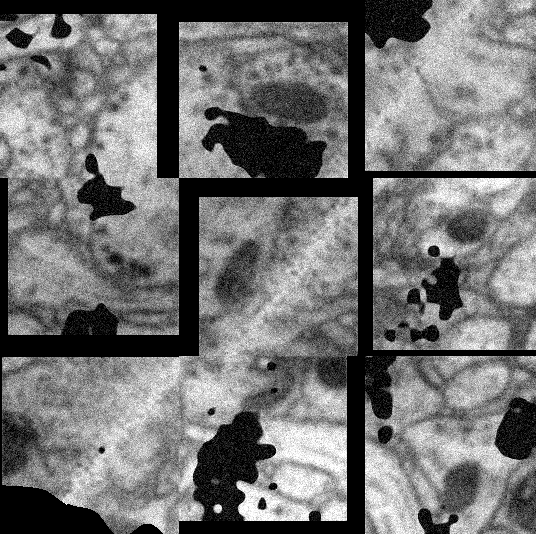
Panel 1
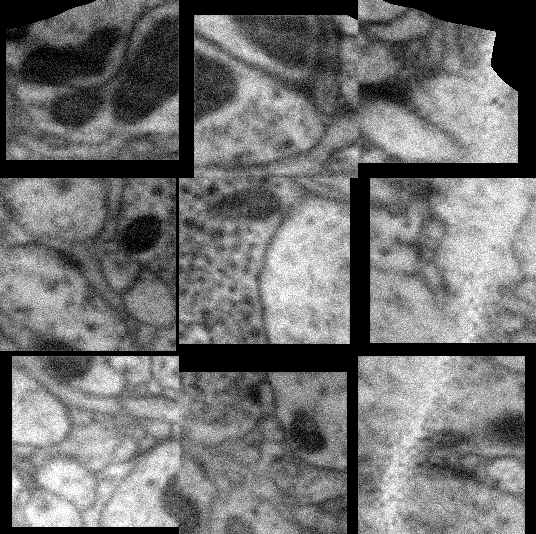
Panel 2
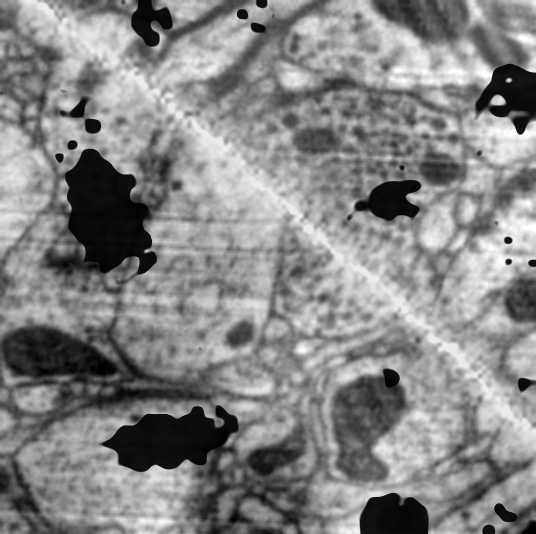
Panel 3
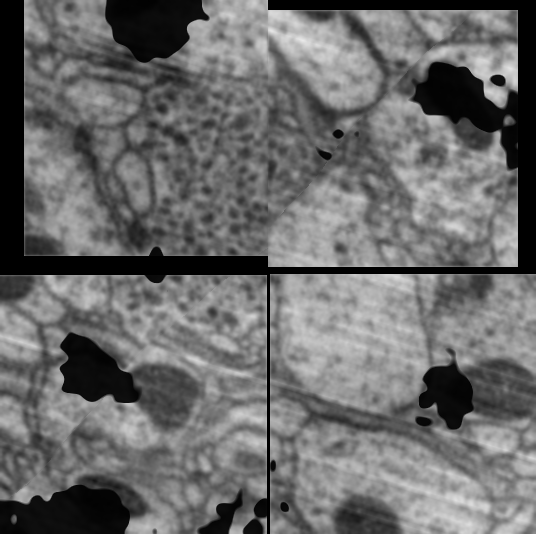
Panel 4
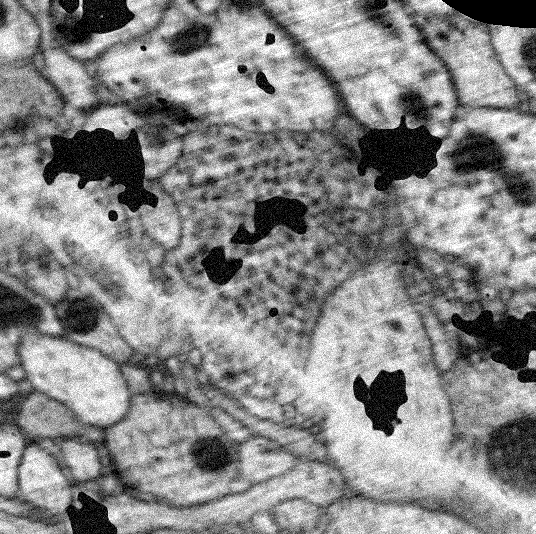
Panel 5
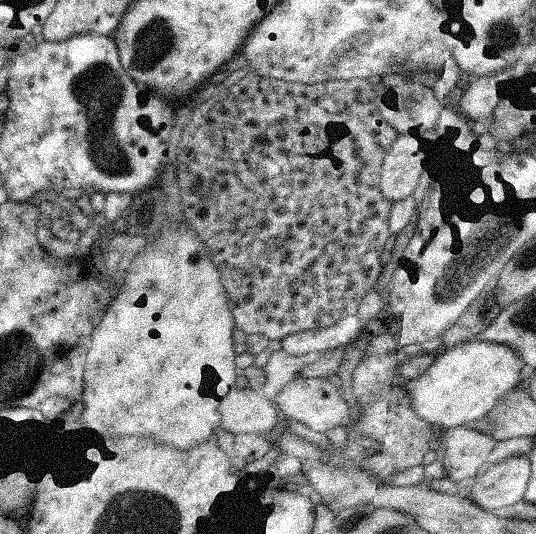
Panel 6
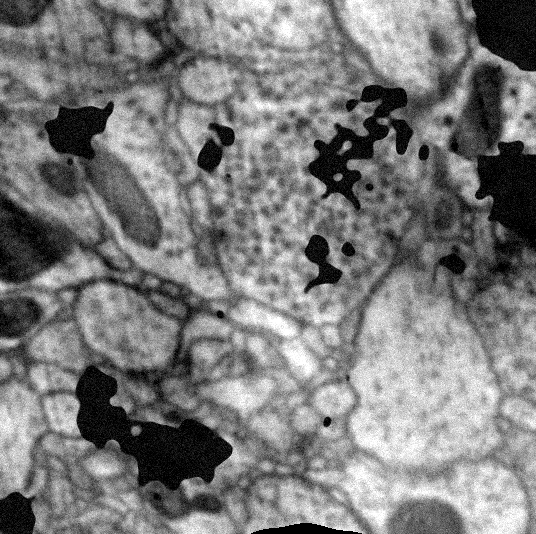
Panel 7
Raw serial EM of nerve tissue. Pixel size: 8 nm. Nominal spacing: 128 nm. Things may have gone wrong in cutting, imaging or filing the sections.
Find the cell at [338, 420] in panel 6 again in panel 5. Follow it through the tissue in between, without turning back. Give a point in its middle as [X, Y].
[261, 459]

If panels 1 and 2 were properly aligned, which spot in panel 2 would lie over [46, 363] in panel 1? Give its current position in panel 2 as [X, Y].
[474, 484]

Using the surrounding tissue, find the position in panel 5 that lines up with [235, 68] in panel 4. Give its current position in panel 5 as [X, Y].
[268, 120]

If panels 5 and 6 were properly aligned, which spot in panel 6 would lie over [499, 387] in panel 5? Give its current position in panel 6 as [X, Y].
[44, 312]

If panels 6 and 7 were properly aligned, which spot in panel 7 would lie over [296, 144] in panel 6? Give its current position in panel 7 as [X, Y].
[312, 132]

